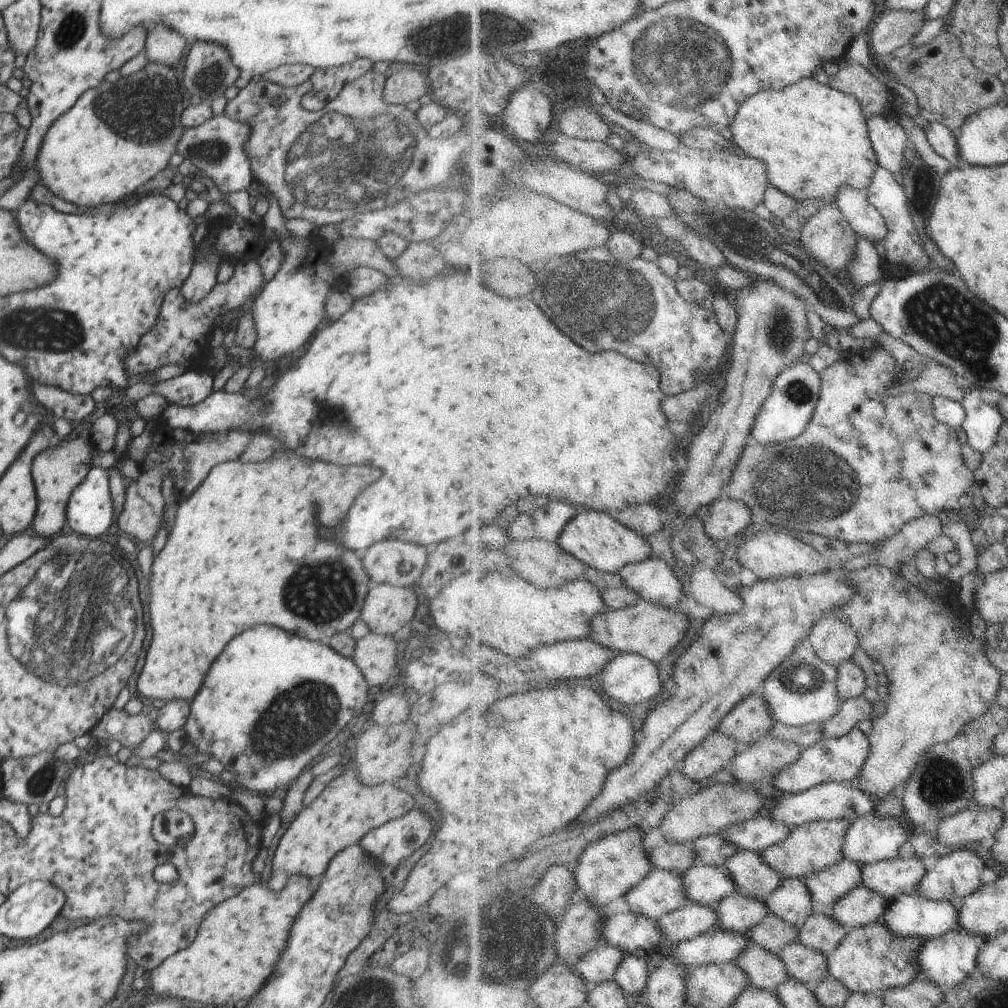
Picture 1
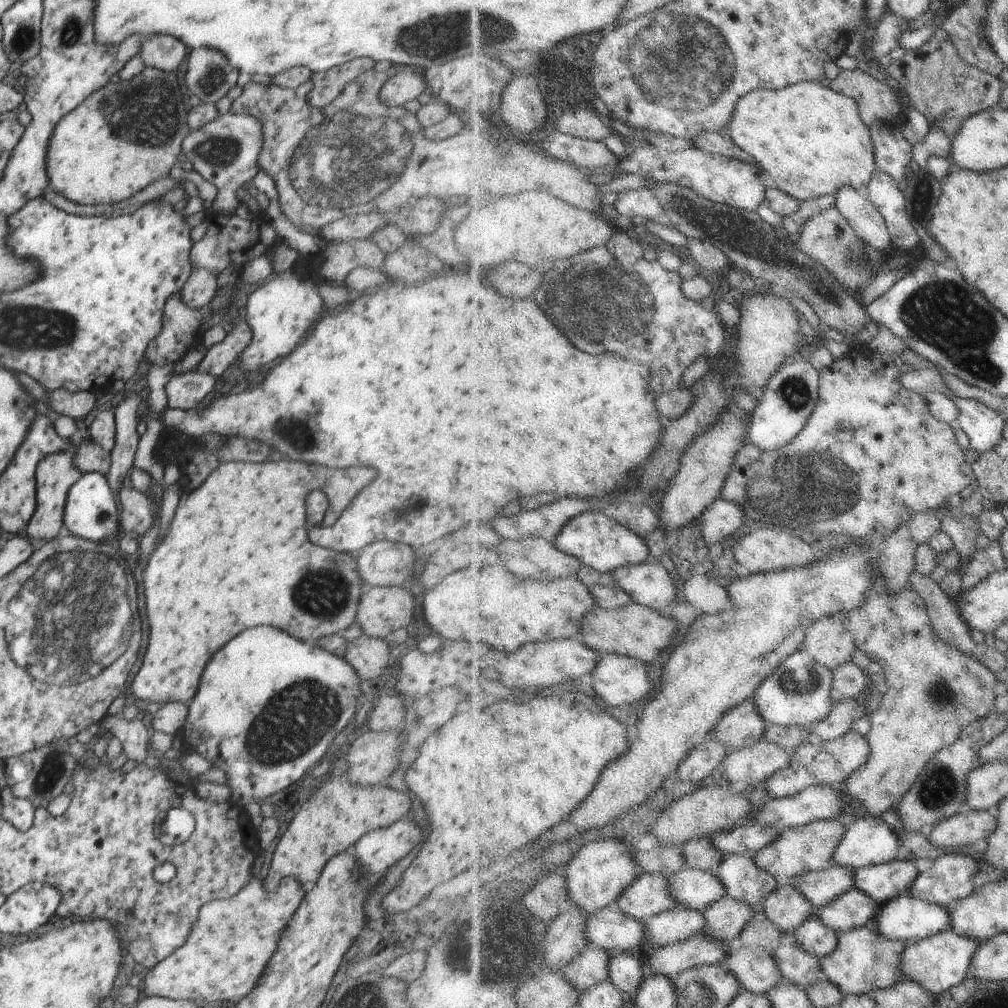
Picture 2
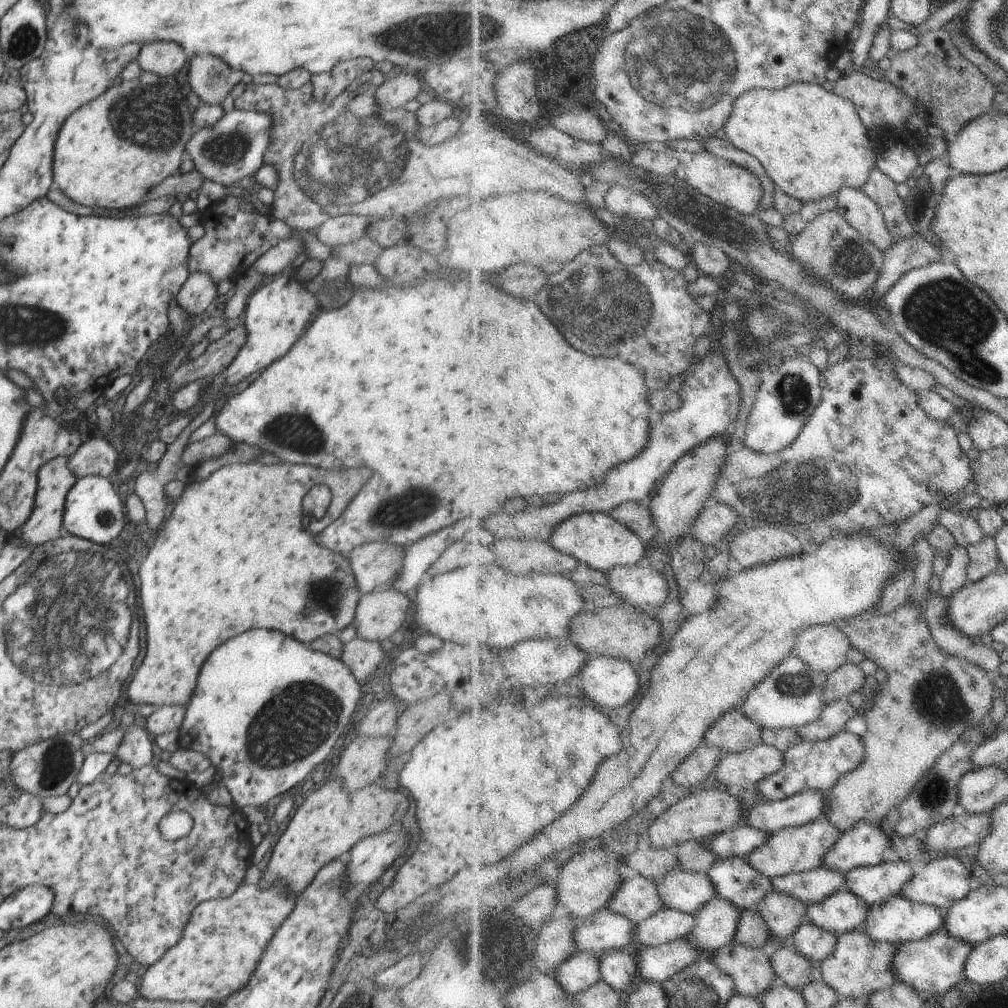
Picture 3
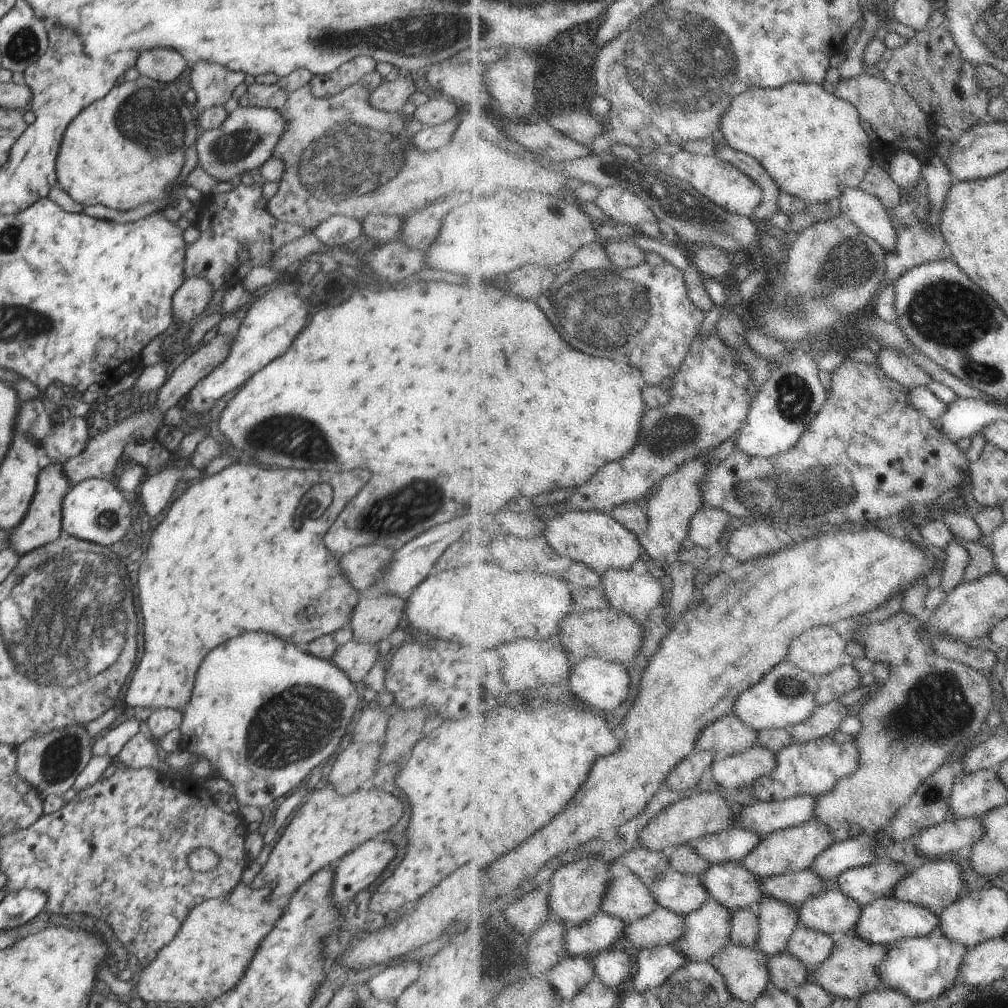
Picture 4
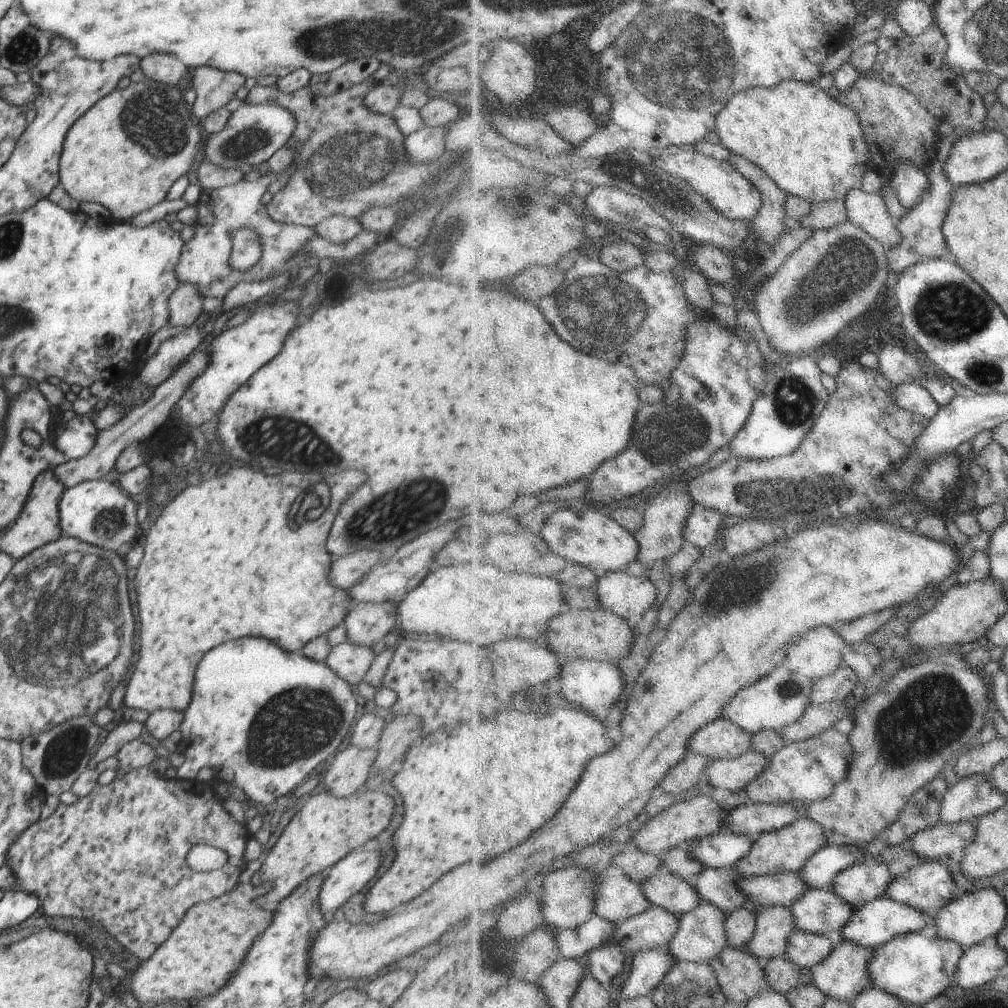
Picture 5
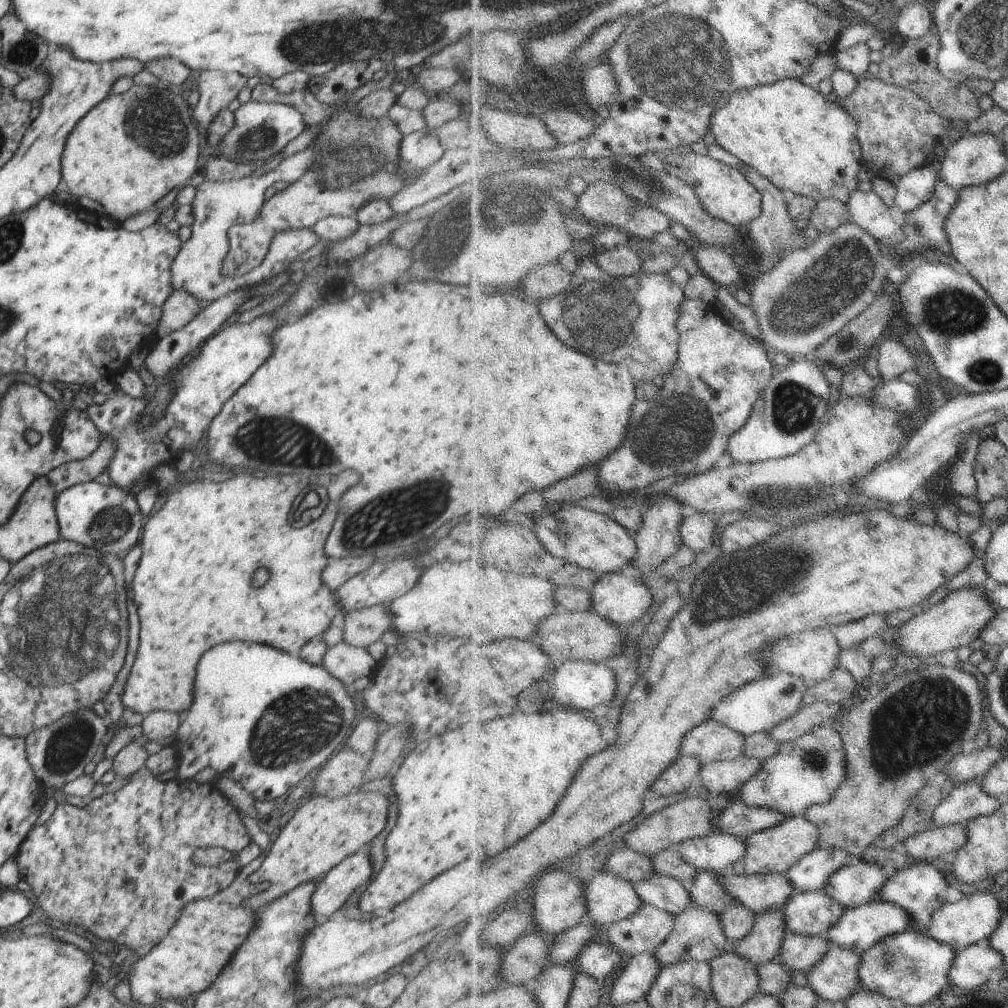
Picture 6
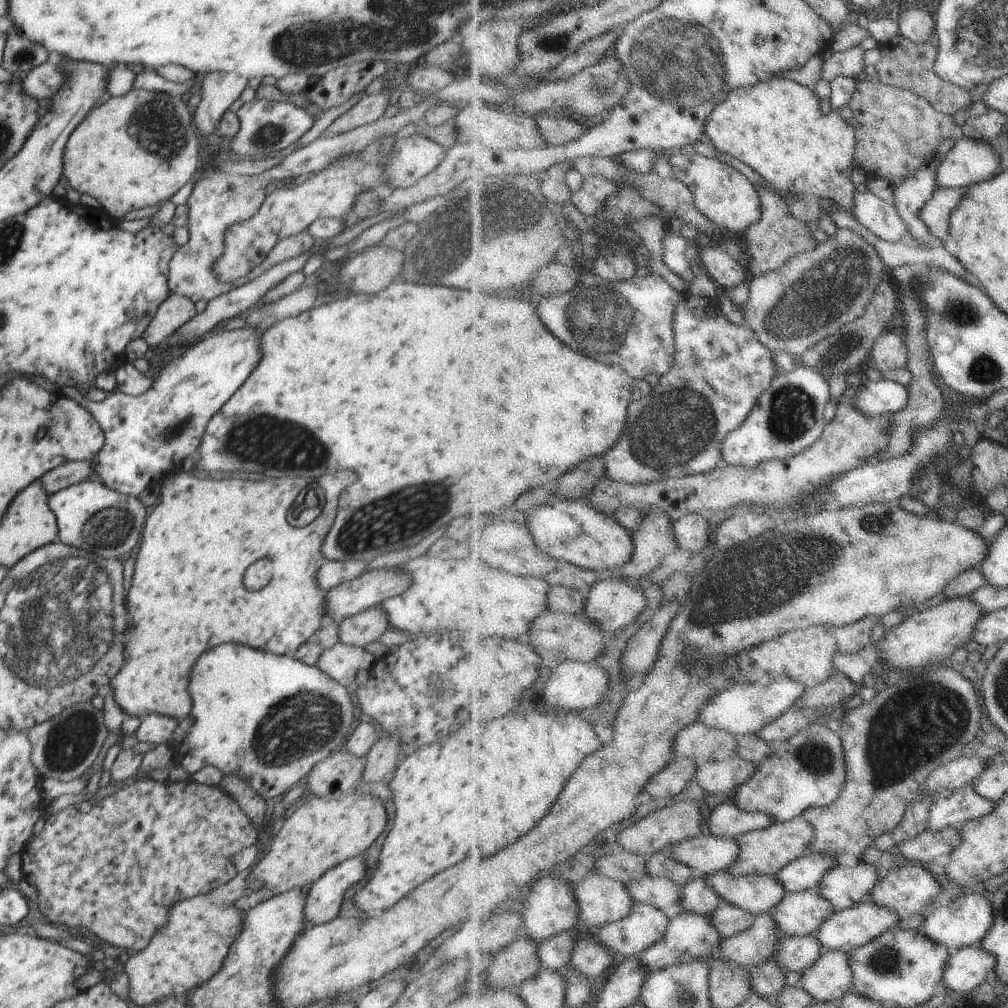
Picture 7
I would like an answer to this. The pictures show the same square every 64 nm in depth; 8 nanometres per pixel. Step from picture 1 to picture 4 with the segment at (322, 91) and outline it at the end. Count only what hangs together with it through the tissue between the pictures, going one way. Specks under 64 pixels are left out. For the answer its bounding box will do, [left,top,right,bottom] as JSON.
[309,56,376,98]

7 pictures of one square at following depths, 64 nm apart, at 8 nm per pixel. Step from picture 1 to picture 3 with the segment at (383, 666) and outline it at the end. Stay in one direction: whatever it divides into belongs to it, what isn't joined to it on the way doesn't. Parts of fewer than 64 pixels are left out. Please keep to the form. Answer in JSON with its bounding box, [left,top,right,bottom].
[340,636,385,683]

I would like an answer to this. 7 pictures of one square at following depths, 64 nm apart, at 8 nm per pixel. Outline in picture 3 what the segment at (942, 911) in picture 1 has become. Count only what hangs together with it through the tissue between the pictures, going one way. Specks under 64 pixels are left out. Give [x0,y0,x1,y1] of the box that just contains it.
[865,894,945,944]

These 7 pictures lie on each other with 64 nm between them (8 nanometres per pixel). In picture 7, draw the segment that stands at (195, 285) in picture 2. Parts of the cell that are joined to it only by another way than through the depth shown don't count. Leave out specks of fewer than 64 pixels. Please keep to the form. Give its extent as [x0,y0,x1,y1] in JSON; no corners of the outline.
[142,294,196,349]

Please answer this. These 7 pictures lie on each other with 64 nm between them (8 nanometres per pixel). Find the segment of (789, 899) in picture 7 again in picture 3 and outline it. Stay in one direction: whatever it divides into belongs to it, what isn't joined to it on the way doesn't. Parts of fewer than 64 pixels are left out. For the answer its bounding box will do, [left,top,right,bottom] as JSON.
[808,889,872,936]

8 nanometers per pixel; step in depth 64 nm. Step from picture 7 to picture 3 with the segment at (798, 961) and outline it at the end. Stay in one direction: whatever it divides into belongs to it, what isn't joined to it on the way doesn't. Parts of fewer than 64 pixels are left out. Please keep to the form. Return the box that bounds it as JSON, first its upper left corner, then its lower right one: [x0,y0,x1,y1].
[792,922,839,967]

